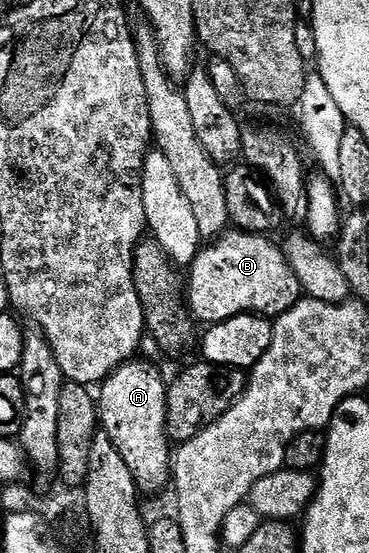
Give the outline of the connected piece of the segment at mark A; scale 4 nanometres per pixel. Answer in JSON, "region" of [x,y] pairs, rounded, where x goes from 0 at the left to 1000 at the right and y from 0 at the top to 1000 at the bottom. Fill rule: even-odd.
{"region":[[[360,651],[322,662],[295,684],[268,693],[268,776],[320,810],[322,823],[352,846],[382,895],[423,893],[466,863],[472,814],[450,776],[450,684],[401,655]]]}

